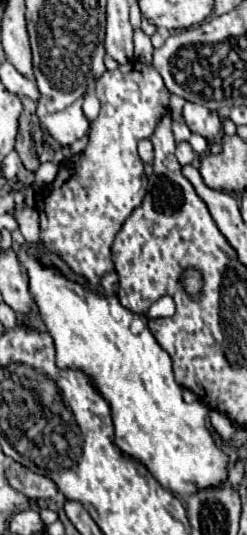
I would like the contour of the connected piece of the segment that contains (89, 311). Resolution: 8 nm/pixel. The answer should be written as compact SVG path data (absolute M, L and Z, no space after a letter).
M21 246L19 260L23 264L23 272L29 280L29 290L39 306L47 332L55 340L57 366L79 368L91 376L95 388L111 406L115 444L125 454L143 462L145 468L155 476L155 480L173 494L191 496L201 488L217 488L217 484L225 482L225 476L229 474L229 456L215 444L215 438L207 428L209 410L199 400L195 400L193 404L187 404L183 400L183 388L173 378L171 358L149 332L147 318L123 308L117 296L97 296L95 292L67 280L57 270L45 268L27 252L27 246Z

